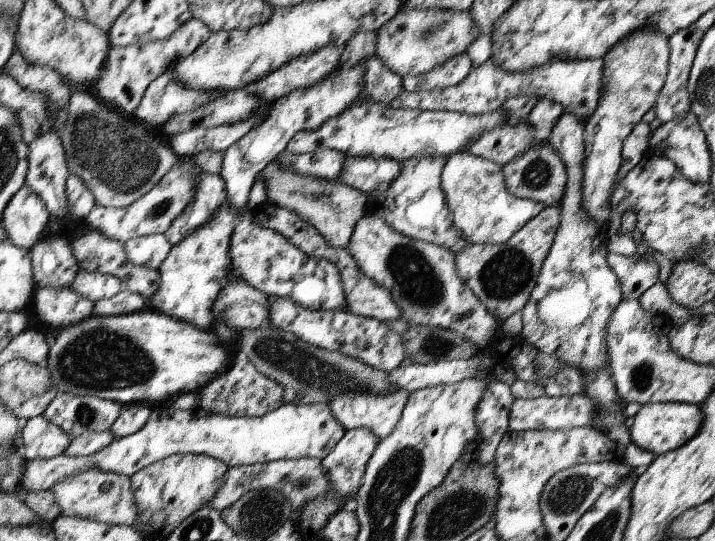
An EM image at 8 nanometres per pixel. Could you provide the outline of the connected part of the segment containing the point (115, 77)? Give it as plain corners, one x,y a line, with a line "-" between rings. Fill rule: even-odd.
192,16
166,38
148,41
141,45
132,43
128,46
110,46
102,74
94,84
93,90
98,90
98,94
107,104
132,115
141,103
148,85
163,72
174,69
181,59
192,54
203,42
206,42
211,33
209,26

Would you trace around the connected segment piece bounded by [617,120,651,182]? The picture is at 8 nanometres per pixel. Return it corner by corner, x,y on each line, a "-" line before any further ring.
642,120
634,126
630,134
624,139
617,182
651,151
649,146
650,136
649,122

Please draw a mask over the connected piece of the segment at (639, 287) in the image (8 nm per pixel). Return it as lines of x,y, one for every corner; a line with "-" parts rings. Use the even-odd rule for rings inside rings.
608,252
607,261
620,281
624,299
639,300
643,292
659,281
658,263
644,262
639,254
627,257

